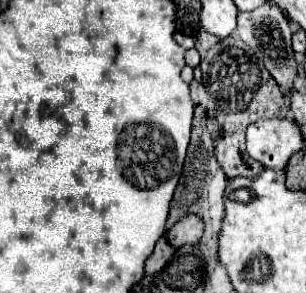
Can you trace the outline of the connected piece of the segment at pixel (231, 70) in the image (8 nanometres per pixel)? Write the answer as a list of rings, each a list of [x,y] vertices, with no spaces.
[[[202,29],[196,37],[196,49],[202,55],[202,85],[210,93],[208,115],[212,119],[212,141],[216,149],[216,159],[228,181],[234,177],[254,177],[264,167],[262,163],[250,159],[250,155],[246,153],[246,127],[258,119],[286,117],[290,109],[288,99],[286,95],[282,95],[278,83],[270,77],[262,61],[236,35],[218,39]]]

